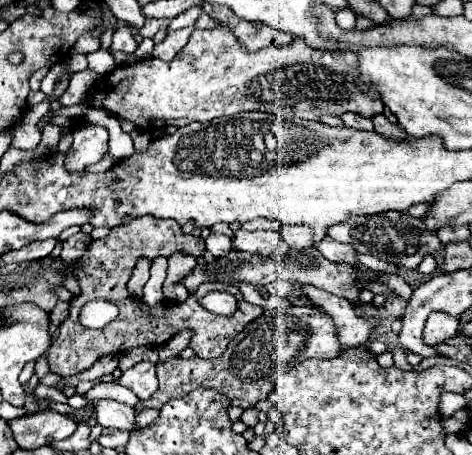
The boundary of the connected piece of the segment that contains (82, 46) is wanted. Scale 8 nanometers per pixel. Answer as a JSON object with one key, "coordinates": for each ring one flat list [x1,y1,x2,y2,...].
{"coordinates":[[84,34,74,44,74,52,76,54,88,54,88,52,96,52,96,50,100,50,100,40,94,38,94,34]]}

